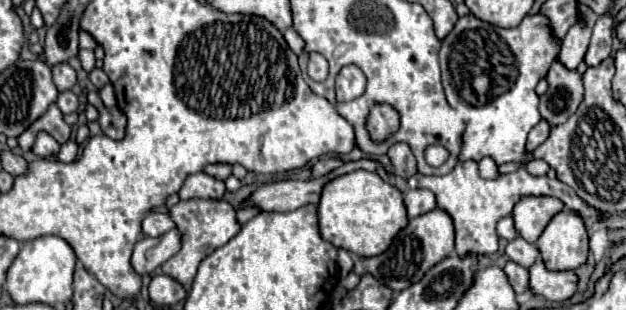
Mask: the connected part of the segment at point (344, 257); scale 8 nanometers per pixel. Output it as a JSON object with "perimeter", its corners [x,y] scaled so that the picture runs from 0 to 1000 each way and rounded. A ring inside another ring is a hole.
{"perimeter":[[[540,806],[540,865],[543,865],[543,890],[553,890],[562,871],[562,832],[556,806]]]}

